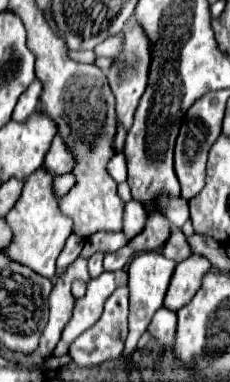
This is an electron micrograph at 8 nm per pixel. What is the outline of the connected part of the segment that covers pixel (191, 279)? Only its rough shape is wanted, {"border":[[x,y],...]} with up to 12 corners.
{"border":[[200,254],[180,262],[164,306],[178,312],[198,292],[210,262]]}

